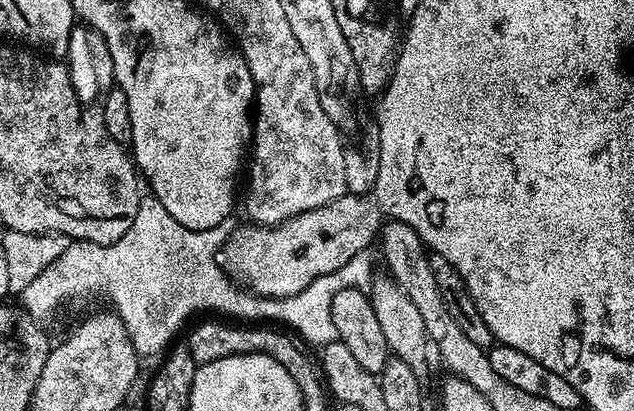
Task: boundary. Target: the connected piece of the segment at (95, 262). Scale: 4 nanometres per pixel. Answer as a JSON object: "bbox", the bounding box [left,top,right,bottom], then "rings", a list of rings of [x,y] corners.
{"bbox":[20,194,376,358],"rings":[[[153,194],[138,201],[138,213],[132,226],[111,244],[71,240],[68,250],[60,254],[20,293],[20,307],[33,320],[47,322],[69,300],[92,292],[103,292],[111,300],[113,311],[124,322],[129,342],[140,358],[161,357],[171,347],[174,335],[193,312],[217,314],[238,322],[277,322],[295,328],[310,344],[321,346],[338,339],[332,326],[332,298],[345,288],[369,289],[376,275],[369,251],[356,254],[327,276],[316,278],[295,296],[271,298],[256,296],[227,276],[220,263],[222,246],[232,231],[229,223],[208,230],[180,226]]]}

